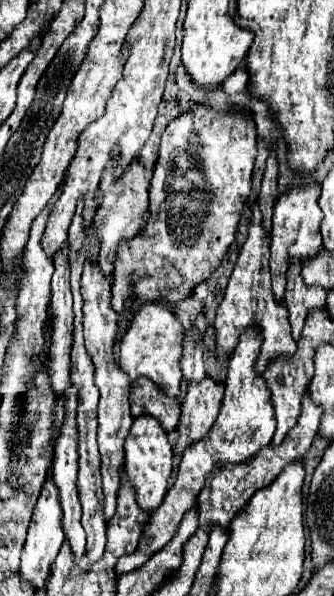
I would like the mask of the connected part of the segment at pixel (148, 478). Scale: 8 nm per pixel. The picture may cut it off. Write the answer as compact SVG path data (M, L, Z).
M140 416L140 418L134 418L134 424L132 424L126 444L124 444L124 450L126 450L124 468L126 468L128 480L132 482L132 486L136 490L136 500L144 510L152 512L154 508L158 508L162 504L162 498L168 490L170 474L174 468L172 466L174 456L172 456L172 446L168 442L168 436L156 418Z

